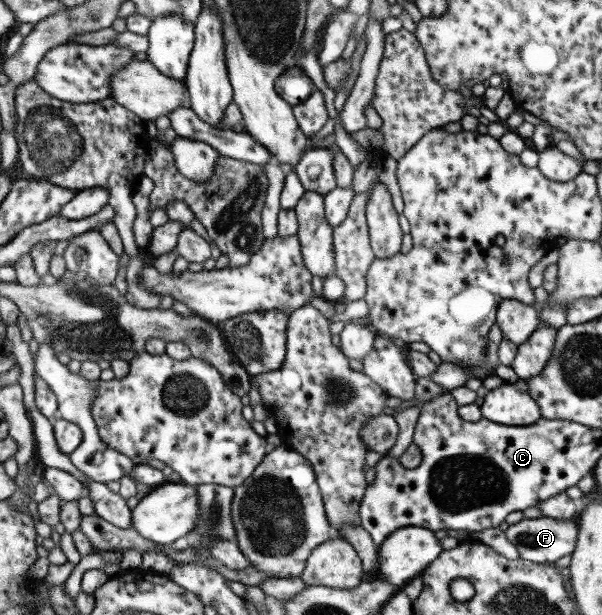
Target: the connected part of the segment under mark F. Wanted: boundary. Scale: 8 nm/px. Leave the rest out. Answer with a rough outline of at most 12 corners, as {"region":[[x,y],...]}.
{"region":[[540,516],[508,525],[518,558],[557,566],[576,545],[578,524]]}

